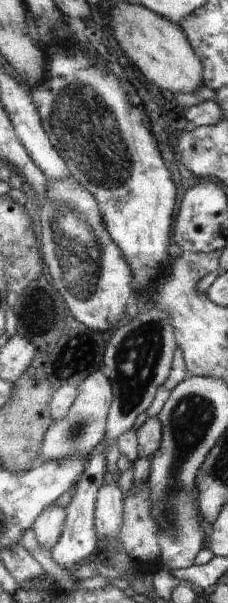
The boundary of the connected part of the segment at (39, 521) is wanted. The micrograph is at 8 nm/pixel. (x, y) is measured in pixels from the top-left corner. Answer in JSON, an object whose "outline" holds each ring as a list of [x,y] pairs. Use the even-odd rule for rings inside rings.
{"outline":[[[56,500],[50,508],[46,508],[44,512],[36,519],[33,526],[35,538],[41,548],[51,551],[63,533],[66,518],[68,518],[67,506],[56,505]]]}

